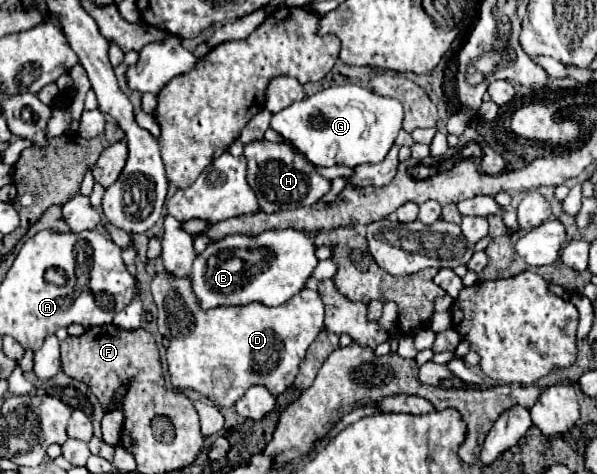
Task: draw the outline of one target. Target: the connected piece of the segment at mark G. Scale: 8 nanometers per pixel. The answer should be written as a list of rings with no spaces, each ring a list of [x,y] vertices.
[[[356,84],[332,86],[274,114],[270,126],[316,166],[378,164],[402,128],[402,104]]]

